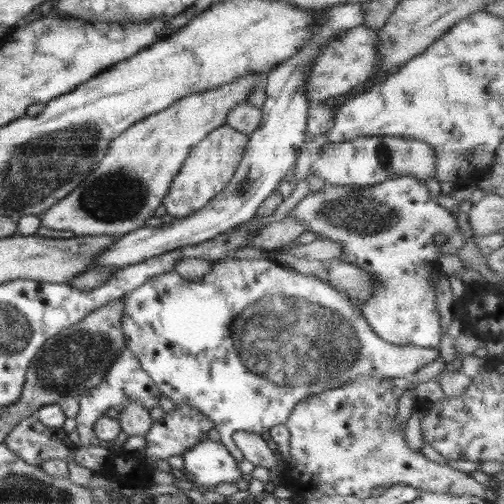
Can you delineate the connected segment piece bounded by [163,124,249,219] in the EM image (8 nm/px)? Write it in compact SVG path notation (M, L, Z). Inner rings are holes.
M224 124L209 132L204 140L195 144L184 160L180 172L172 180L168 194L164 196L163 204L167 214L178 219L190 216L204 208L212 198L222 192L234 176L248 141L249 135Z

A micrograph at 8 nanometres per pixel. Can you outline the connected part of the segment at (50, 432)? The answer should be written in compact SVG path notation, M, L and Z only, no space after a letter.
M36 414L18 423L3 442L20 460L38 467L46 460L72 460L77 449L62 427L44 426Z

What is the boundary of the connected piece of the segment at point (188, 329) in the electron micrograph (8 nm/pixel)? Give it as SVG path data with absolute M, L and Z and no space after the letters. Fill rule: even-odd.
M226 258L214 263L210 272L199 281L184 280L175 271L160 274L144 282L139 288L126 295L123 300L121 328L123 329L124 340L128 350L140 362L142 370L150 376L150 379L158 388L158 392L168 397L174 406L188 403L190 407L198 409L209 419L212 419L214 427L220 433L220 441L237 461L244 460L244 456L233 440L235 432L248 431L262 434L273 426L284 425L296 404L314 394L339 388L347 384L348 381L356 379L356 377L362 377L362 375L390 377L391 379L411 377L420 367L440 356L438 348L424 348L413 345L398 346L398 344L390 344L386 340L382 340L380 336L372 331L372 328L361 316L360 311L353 308L354 304L343 293L337 292L334 288L331 288L330 284L315 277L285 270L276 264L276 261L270 259L238 260Z

